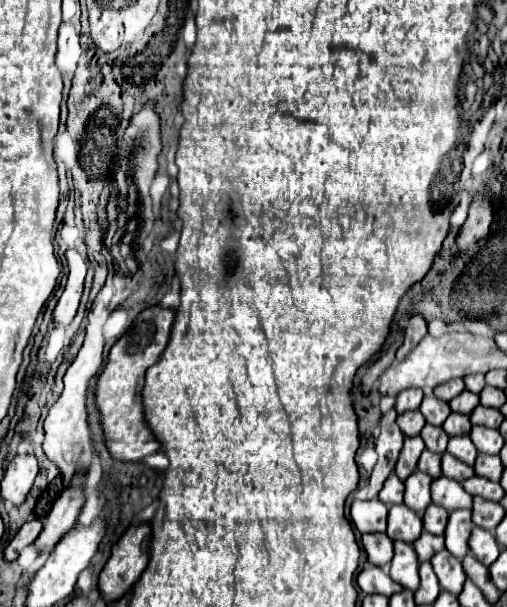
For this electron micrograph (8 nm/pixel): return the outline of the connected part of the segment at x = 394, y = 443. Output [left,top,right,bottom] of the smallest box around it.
[368,409,404,499]

